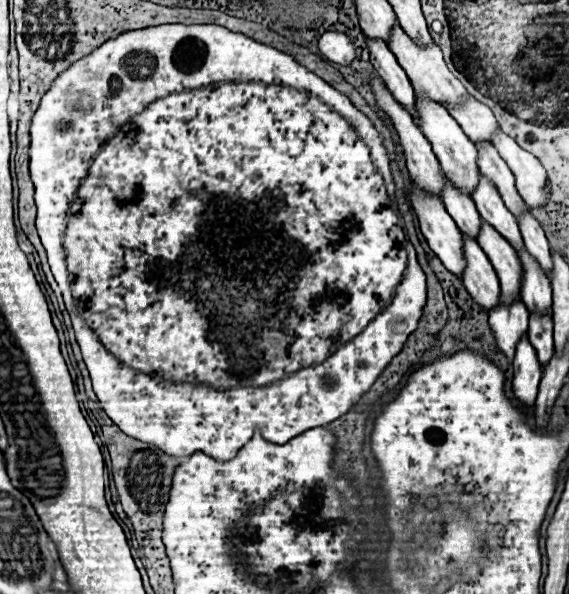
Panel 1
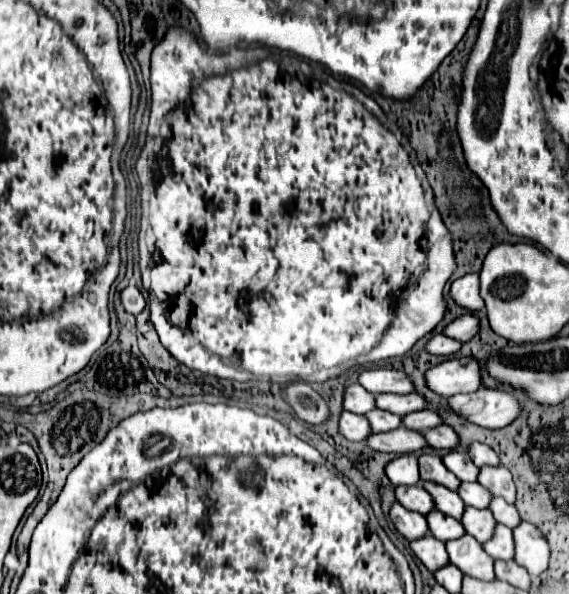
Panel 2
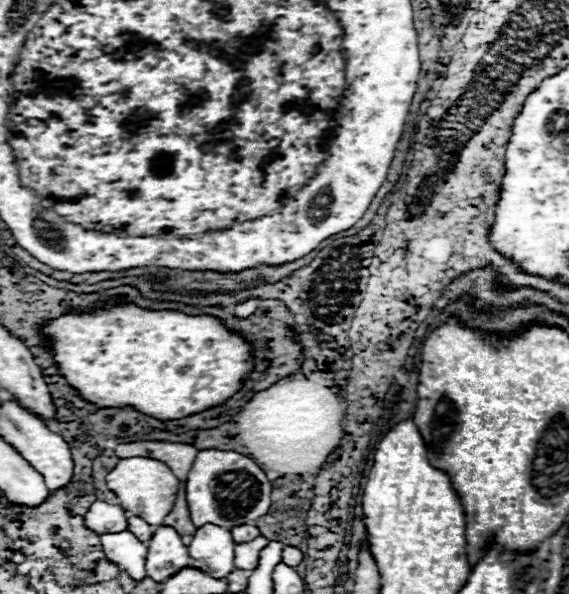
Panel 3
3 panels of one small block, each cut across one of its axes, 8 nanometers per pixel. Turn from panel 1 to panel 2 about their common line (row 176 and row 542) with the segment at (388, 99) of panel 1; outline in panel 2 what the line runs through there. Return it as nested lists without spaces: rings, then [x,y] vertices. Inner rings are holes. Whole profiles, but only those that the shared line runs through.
[[[432,534],[410,542],[410,548],[412,548],[412,552],[420,558],[420,562],[430,572],[436,572],[442,566],[448,566],[450,564],[450,558],[446,554],[446,546],[440,540],[436,540]]]

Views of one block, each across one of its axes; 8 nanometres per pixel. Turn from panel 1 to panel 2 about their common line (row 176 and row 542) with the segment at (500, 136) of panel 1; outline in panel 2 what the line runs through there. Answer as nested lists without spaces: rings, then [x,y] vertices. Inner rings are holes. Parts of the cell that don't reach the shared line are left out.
[[[520,522],[518,528],[514,528],[514,542],[516,542],[516,556],[514,560],[528,570],[530,576],[538,576],[546,570],[548,562],[550,562],[550,550],[548,550],[548,542],[544,538],[544,534],[530,522]]]

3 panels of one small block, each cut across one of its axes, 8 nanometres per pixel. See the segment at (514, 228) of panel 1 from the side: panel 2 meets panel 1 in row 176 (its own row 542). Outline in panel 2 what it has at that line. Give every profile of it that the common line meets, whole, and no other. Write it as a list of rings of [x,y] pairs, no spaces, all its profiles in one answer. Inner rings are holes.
[[[466,508],[462,516],[462,524],[470,536],[474,536],[480,544],[488,542],[494,536],[496,520],[490,514],[490,510],[478,510],[478,508]]]

